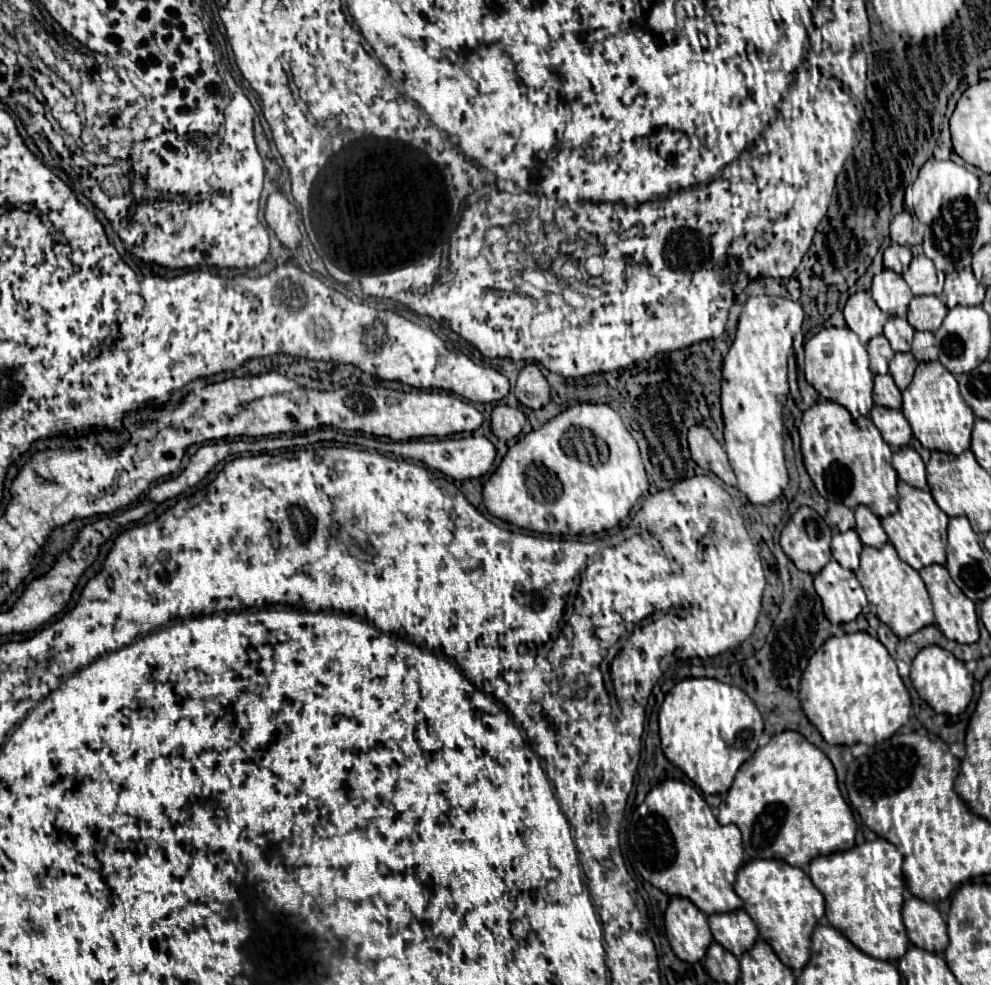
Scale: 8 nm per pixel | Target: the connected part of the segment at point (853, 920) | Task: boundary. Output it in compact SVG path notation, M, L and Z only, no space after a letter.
M883 838L865 842L847 852L813 858L809 864L809 876L825 896L827 922L845 934L859 950L887 962L903 958L909 948L907 930L901 918L905 890L901 864L903 856L899 850Z

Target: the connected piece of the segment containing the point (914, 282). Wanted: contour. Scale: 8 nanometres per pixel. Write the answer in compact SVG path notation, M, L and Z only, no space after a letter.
M923 254L913 256L911 266L903 274L903 278L915 296L941 294L945 282L945 274L938 271L933 266L933 262L929 258L925 258Z

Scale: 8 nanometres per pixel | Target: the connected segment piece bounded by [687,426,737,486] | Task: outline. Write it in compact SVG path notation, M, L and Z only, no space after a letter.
M705 426L689 428L687 440L689 440L691 458L695 460L697 466L713 472L715 476L719 476L729 486L737 484L735 472L727 460L727 452L723 450L723 446L713 438L713 434Z

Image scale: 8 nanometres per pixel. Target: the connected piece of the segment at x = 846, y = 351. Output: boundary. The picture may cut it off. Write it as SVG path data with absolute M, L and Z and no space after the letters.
M825 328L805 344L805 376L823 398L845 406L853 418L867 416L873 408L873 374L869 370L869 356L857 334L849 328Z

